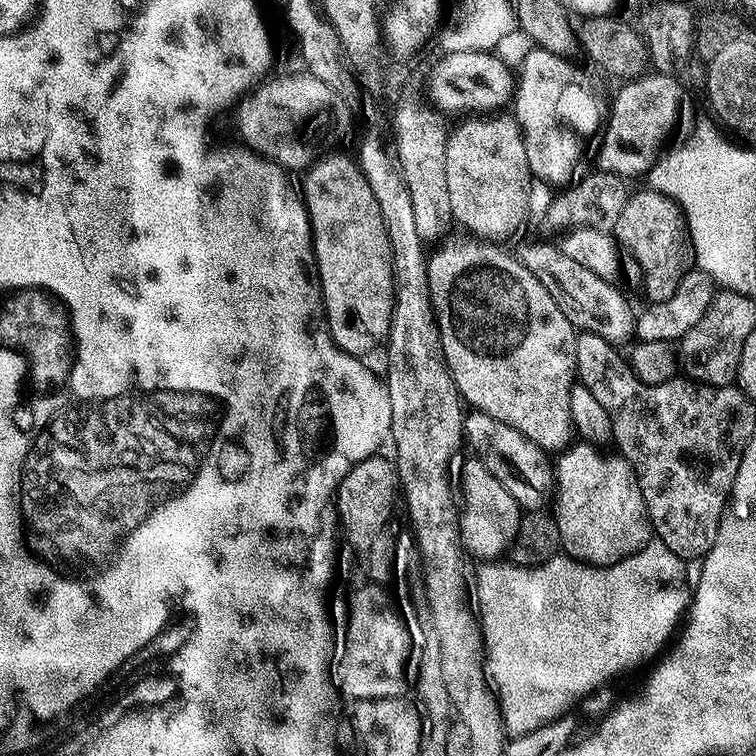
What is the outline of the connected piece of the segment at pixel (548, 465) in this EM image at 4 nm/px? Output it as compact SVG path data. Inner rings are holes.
M472 410L464 418L464 440L467 447L469 444L476 451L473 453L488 467L490 474L494 474L494 478L498 478L498 482L510 490L521 509L540 510L544 503L549 503L554 492L553 461L545 449L514 430L514 426L498 418L490 418L490 414L485 412Z

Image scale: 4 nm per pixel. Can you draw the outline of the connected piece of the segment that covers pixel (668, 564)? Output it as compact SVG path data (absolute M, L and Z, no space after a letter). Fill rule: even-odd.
M655 538L649 540L645 548L638 550L635 552L635 554L633 554L633 556L627 556L625 560L620 560L616 564L605 564L603 566L586 564L578 560L573 560L563 554L557 554L553 556L551 560L546 561L545 564L537 564L531 568L522 568L519 565L513 564L511 562L505 562L505 564L500 563L504 562L484 562L479 565L480 569L478 569L476 572L476 580L474 576L474 604L478 609L478 625L482 637L484 670L487 679L490 681L491 687L494 689L494 693L496 695L496 703L500 705L500 714L504 719L504 731L509 737L521 736L522 734L530 734L530 730L538 730L543 724L548 724L552 720L557 720L559 716L571 713L573 711L572 707L574 707L580 699L581 703L581 701L583 701L585 698L593 695L593 693L595 693L598 689L601 689L598 687L606 683L607 680L612 680L616 675L619 674L619 672L624 672L627 670L627 668L632 668L635 666L635 664L640 664L643 662L643 660L650 659L651 656L654 655L655 652L658 651L659 648L662 647L663 644L671 638L672 631L674 631L676 628L676 623L678 623L678 628L682 617L685 615L685 613L687 613L690 607L690 601L694 595L693 589L690 587L690 580L688 584L688 572L686 569L684 569L687 568L685 561L681 560L678 554L674 554L674 550L670 550L665 546L665 544L662 543L662 541Z

